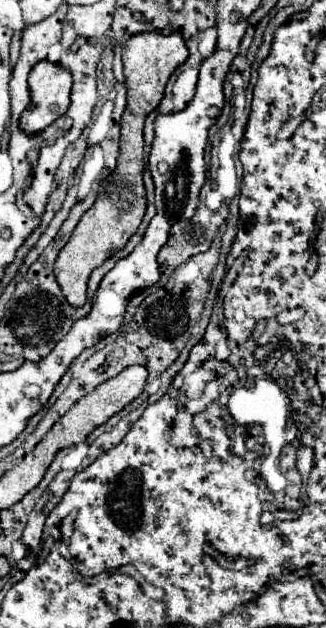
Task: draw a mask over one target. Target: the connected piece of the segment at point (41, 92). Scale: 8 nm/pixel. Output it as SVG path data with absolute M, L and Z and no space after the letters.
M41 60L29 74L31 104L21 114L21 128L27 134L35 134L63 116L71 104L73 76L67 68Z

